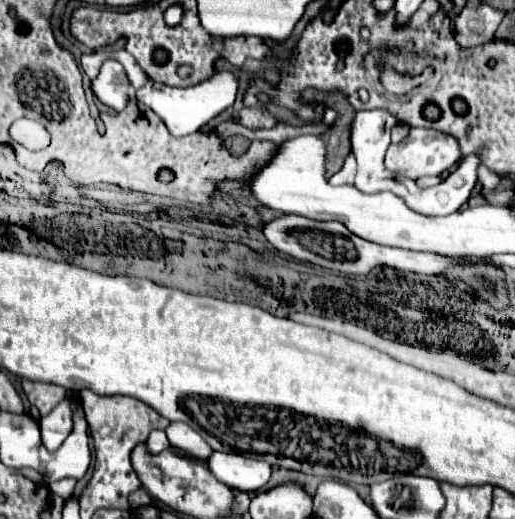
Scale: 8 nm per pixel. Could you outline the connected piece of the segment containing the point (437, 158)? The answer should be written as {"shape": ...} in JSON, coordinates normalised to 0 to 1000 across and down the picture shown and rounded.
{"shape":[[[798,249],[794,260],[779,276],[755,279],[751,299],[748,299],[748,322],[794,345],[856,337],[860,329],[876,326],[891,310],[895,310],[895,287],[883,264],[860,252],[845,252],[845,249]]]}

